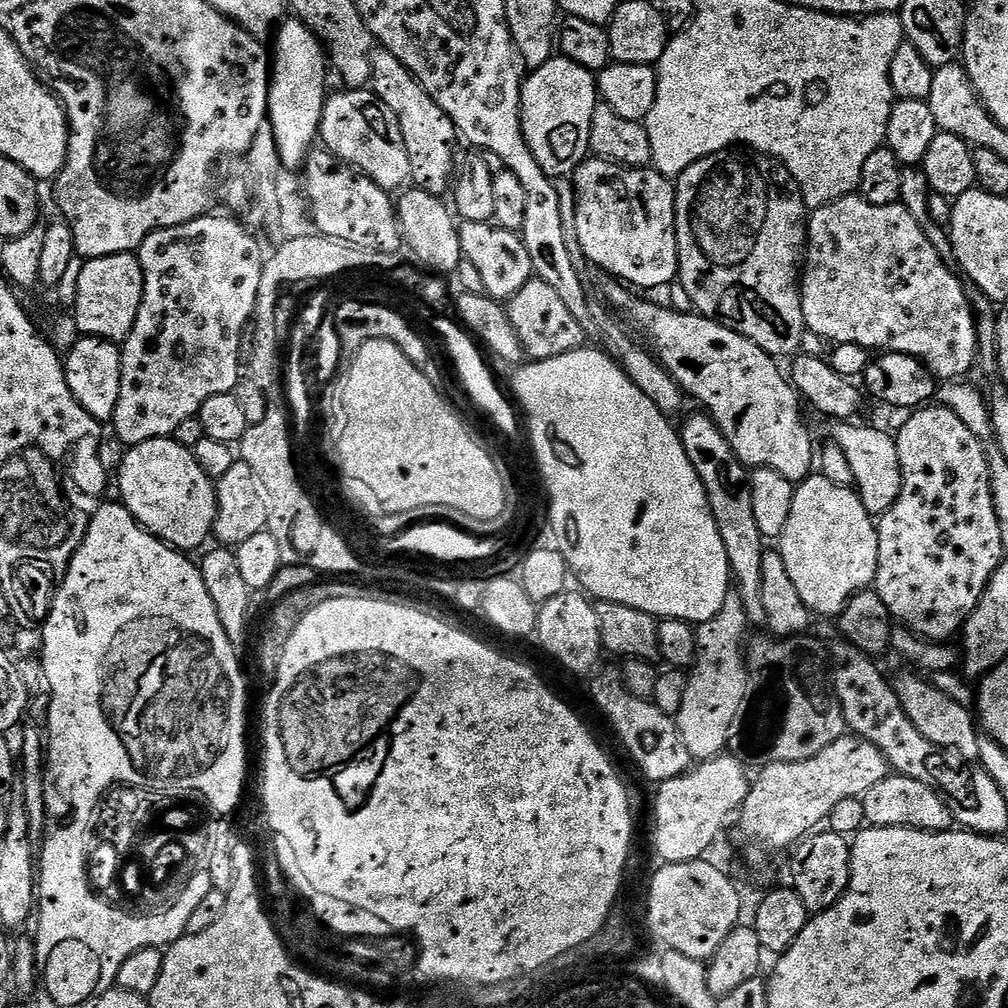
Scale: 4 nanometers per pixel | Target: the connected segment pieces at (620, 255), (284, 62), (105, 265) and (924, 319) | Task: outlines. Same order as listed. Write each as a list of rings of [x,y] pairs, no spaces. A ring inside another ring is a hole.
[[[586,158],[576,168],[576,232],[574,228],[574,244],[580,252],[596,268],[609,272],[612,278],[623,282],[625,285],[636,288],[664,288],[671,280],[675,281],[680,274],[680,255],[678,254],[678,238],[676,237],[676,186],[669,177],[663,176],[651,166],[629,166],[616,164],[613,160],[599,158]]]
[[[288,18],[279,25],[275,33],[276,52],[274,48],[274,67],[270,72],[268,86],[268,118],[267,123],[273,128],[274,138],[277,140],[277,150],[285,169],[303,169],[308,153],[313,151],[320,135],[320,123],[324,114],[324,64],[326,68],[326,52],[316,35],[306,27],[299,18]]]
[[[123,252],[84,260],[84,269],[76,276],[76,314],[74,321],[77,333],[97,336],[103,340],[123,342],[138,318],[144,293],[144,271],[139,255]]]
[[[859,194],[844,196],[840,200],[830,202],[826,206],[815,209],[808,218],[808,242],[806,255],[802,260],[802,275],[800,277],[800,301],[802,302],[802,314],[804,326],[809,333],[821,336],[824,340],[833,340],[836,344],[857,344],[860,348],[880,348],[881,353],[897,352],[918,358],[932,371],[932,375],[940,382],[956,382],[969,371],[973,371],[978,359],[976,347],[976,316],[972,312],[972,303],[966,298],[964,289],[965,281],[953,269],[938,258],[938,250],[930,246],[930,238],[922,234],[922,226],[914,222],[914,214],[906,210],[901,203],[890,206],[874,206],[866,202]]]

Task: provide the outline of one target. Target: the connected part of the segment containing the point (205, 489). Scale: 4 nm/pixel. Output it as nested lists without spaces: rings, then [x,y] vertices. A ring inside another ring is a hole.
[[[175,438],[151,440],[131,445],[127,449],[124,461],[120,464],[119,499],[134,514],[134,518],[147,532],[154,534],[163,544],[192,554],[195,548],[203,549],[204,543],[212,536],[212,527],[216,517],[216,485],[198,466],[193,449],[183,448]]]

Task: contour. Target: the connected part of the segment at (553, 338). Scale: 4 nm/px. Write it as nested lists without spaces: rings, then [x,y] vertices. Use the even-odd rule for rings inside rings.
[[[538,278],[530,279],[518,294],[507,301],[508,317],[524,346],[524,353],[529,361],[558,358],[558,354],[572,352],[585,343],[586,333],[583,326],[570,314],[566,302],[558,298],[554,286]]]

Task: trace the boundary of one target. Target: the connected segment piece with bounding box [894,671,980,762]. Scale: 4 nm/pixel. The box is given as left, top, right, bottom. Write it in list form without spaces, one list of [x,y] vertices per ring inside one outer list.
[[[912,672],[902,673],[894,680],[894,687],[902,702],[902,710],[906,710],[906,718],[914,722],[914,730],[918,730],[922,738],[934,742],[934,746],[945,748],[948,752],[956,752],[967,760],[977,761],[980,757],[980,736],[973,713],[965,705],[954,702],[954,698],[946,698],[946,694],[942,694],[942,690],[938,690],[931,679]]]

